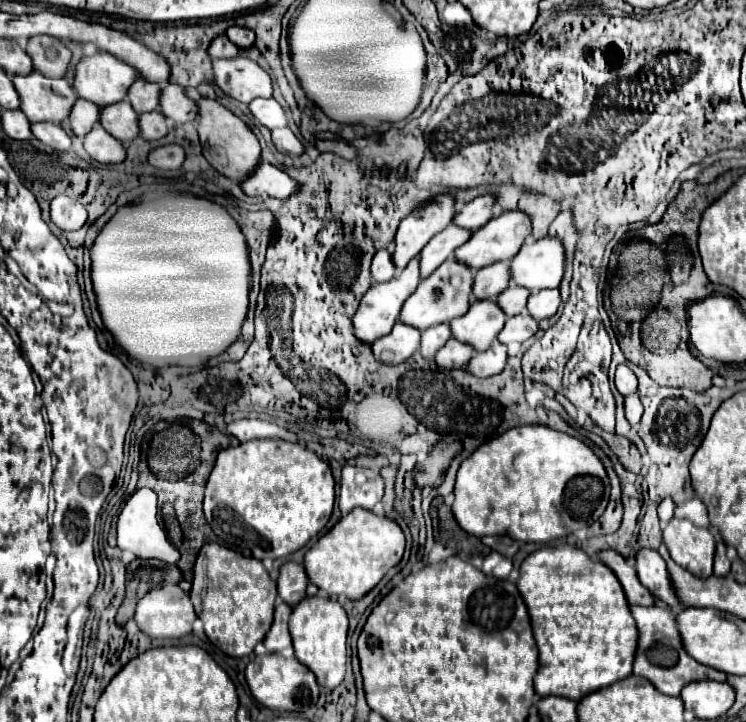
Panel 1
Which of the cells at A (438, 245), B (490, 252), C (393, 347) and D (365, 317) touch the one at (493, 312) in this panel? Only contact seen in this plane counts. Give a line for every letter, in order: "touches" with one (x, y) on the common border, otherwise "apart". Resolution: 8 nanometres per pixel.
A: apart
B: apart
C: apart
D: apart

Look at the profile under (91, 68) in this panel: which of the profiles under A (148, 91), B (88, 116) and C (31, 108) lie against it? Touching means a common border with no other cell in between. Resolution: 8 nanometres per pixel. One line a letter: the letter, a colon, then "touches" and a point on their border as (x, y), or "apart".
A: touches (130, 86)
B: touches (92, 101)
C: touches (76, 90)

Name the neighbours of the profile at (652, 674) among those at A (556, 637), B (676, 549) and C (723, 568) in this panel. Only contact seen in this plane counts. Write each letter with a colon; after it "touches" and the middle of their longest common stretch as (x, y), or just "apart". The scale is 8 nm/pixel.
A: touches (637, 637)
B: apart
C: apart

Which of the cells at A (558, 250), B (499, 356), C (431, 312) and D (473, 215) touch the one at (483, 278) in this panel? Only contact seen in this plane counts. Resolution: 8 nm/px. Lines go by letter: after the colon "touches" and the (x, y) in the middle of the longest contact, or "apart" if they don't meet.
A: touches (510, 273)
B: apart
C: touches (472, 284)
D: apart

